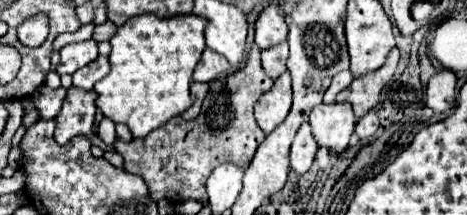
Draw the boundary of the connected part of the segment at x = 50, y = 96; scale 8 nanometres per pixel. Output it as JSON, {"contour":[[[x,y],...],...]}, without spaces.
{"contour":[[[41,85],[33,95],[33,103],[39,107],[39,113],[43,119],[53,119],[59,109],[61,109],[61,103],[67,95],[67,89],[65,87],[59,87],[59,89],[51,89],[49,85]]]}

